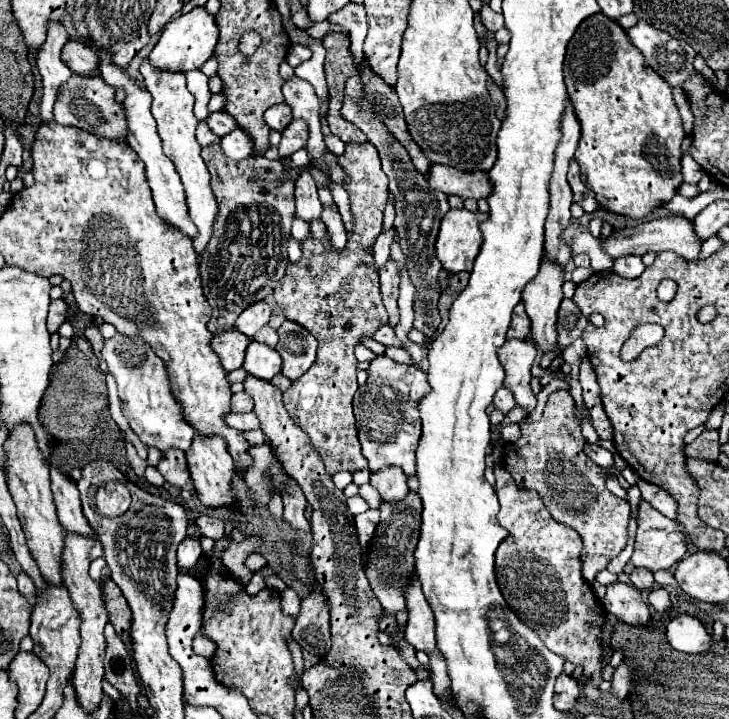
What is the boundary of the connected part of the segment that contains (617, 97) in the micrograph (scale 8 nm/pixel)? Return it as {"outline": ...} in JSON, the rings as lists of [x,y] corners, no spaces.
{"outline":[[[596,13],[584,19],[568,43],[564,77],[570,103],[582,127],[574,157],[582,171],[580,179],[594,191],[598,205],[632,219],[640,219],[648,215],[652,207],[658,207],[662,201],[672,199],[682,183],[680,145],[686,133],[682,129],[682,119],[674,103],[670,85],[646,65],[644,55],[630,43],[626,29],[622,29],[614,19],[608,19],[604,13]]]}

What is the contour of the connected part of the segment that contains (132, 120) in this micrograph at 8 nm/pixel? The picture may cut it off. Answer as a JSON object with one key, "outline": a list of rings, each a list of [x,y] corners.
{"outline":[[[98,49],[98,59],[100,59],[100,75],[102,79],[112,85],[114,89],[122,87],[126,89],[126,99],[124,99],[124,109],[126,109],[126,117],[128,117],[128,145],[138,153],[138,157],[144,161],[146,165],[146,179],[150,183],[150,189],[152,189],[152,195],[154,195],[154,205],[156,205],[156,211],[158,215],[176,231],[192,237],[196,235],[196,225],[192,223],[190,219],[190,213],[188,213],[188,205],[186,205],[186,199],[184,199],[184,187],[180,183],[180,175],[176,175],[176,167],[172,167],[172,161],[164,155],[162,151],[162,139],[158,135],[158,129],[156,129],[156,121],[152,117],[152,95],[148,95],[148,91],[142,91],[134,85],[134,81],[124,75],[120,71],[120,67],[116,67],[110,59],[110,53],[106,49]]]}

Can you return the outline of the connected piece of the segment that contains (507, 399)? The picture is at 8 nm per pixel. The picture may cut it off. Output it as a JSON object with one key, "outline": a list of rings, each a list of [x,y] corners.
{"outline":[[[502,387],[502,389],[494,395],[494,409],[500,411],[500,413],[504,413],[504,415],[508,415],[514,407],[516,407],[514,395],[512,395],[506,387]]]}

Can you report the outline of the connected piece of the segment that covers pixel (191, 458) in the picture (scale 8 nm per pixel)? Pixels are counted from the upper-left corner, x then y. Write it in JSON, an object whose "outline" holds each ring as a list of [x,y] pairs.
{"outline":[[[196,433],[190,449],[186,451],[186,459],[188,459],[190,477],[194,481],[194,489],[196,489],[198,497],[204,505],[220,507],[220,505],[230,505],[236,501],[236,497],[230,489],[230,481],[234,475],[234,459],[230,457],[226,441],[220,435],[208,435],[206,437],[206,435]]]}

